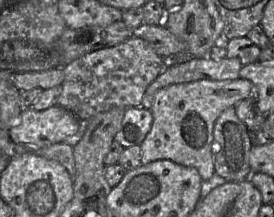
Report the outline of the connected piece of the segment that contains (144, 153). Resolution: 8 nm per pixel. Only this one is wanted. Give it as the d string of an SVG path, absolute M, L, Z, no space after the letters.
M248 79L199 80L178 83L157 91L150 109L153 122L150 131L139 145L142 165L171 160L177 164L195 167L202 180L214 174L213 131L219 115L248 97L256 99L256 86Z

